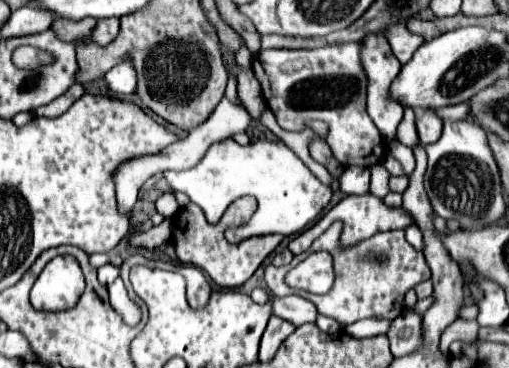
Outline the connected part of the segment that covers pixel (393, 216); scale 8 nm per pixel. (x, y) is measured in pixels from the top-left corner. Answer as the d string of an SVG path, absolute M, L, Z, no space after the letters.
M367 193L367 195L347 195L345 199L341 199L333 209L329 209L313 227L305 229L303 233L299 233L297 237L293 237L289 241L289 249L297 255L297 253L303 253L307 251L307 247L333 223L333 221L341 221L343 223L343 231L341 234L341 247L347 248L352 245L361 243L361 239L369 239L381 231L391 231L391 229L407 229L409 225L417 225L413 223L413 215L409 215L403 207L395 209L395 207L387 207L383 203L383 199Z

